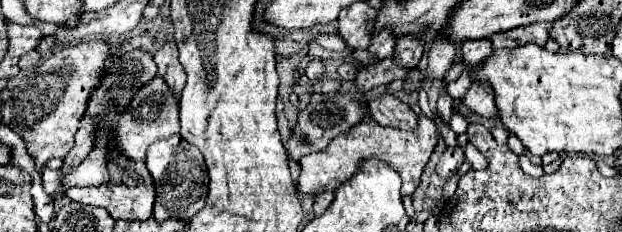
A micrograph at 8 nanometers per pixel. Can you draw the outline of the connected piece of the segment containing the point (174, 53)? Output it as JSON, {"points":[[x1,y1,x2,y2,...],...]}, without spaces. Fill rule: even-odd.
{"points":[[167,42,157,54,155,54,155,64,157,64,157,76,161,76,165,80,165,84,169,84,173,98,179,100,179,92,185,86,185,70,181,68,179,60,179,50,175,46,175,42]]}

